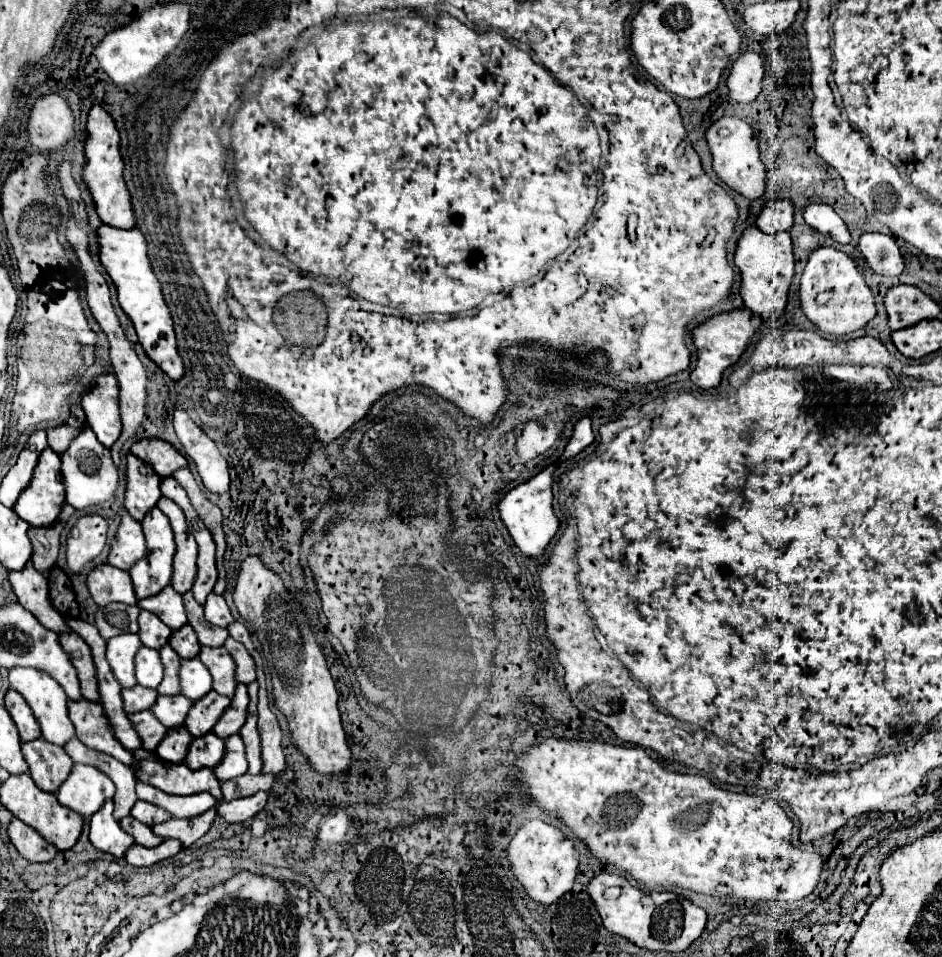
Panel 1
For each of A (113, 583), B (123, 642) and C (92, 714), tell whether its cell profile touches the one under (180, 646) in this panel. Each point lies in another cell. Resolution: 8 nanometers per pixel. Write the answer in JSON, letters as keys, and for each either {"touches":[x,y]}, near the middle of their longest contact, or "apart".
{"A":"apart","B":"apart","C":"apart"}

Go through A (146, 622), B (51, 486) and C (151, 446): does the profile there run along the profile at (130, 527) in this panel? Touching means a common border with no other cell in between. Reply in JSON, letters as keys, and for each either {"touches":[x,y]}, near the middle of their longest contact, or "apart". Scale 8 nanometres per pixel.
{"A":"apart","B":"apart","C":"apart"}

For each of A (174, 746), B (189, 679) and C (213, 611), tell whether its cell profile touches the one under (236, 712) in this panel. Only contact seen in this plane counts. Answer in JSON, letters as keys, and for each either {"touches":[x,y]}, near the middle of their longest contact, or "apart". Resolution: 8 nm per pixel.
{"A":"apart","B":"apart","C":"apart"}

